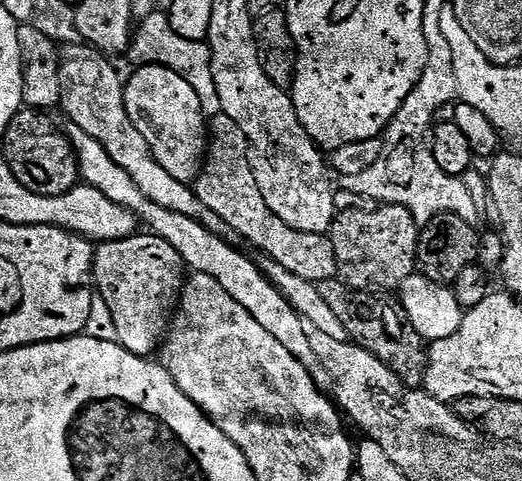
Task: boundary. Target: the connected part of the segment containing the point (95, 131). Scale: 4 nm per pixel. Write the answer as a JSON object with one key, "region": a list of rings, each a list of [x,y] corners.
{"region":[[[77,41],[63,48],[60,56],[60,84],[62,85],[62,97],[60,107],[68,114],[68,123],[73,127],[82,129],[126,173],[130,173],[130,181],[134,181],[138,189],[146,195],[154,204],[162,206],[168,212],[181,213],[198,220],[204,228],[210,229],[216,235],[226,237],[231,234],[231,228],[227,226],[212,209],[208,209],[195,193],[195,190],[185,183],[174,180],[162,165],[152,156],[150,145],[146,137],[134,125],[134,121],[128,112],[128,106],[124,100],[125,80],[120,79],[118,72],[112,68],[113,60],[109,56],[99,52],[91,45],[85,45]]]}

